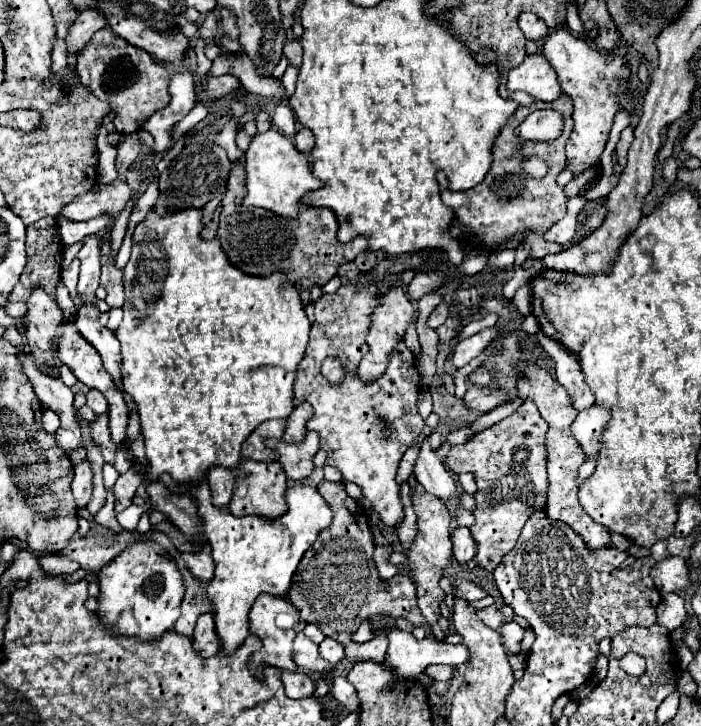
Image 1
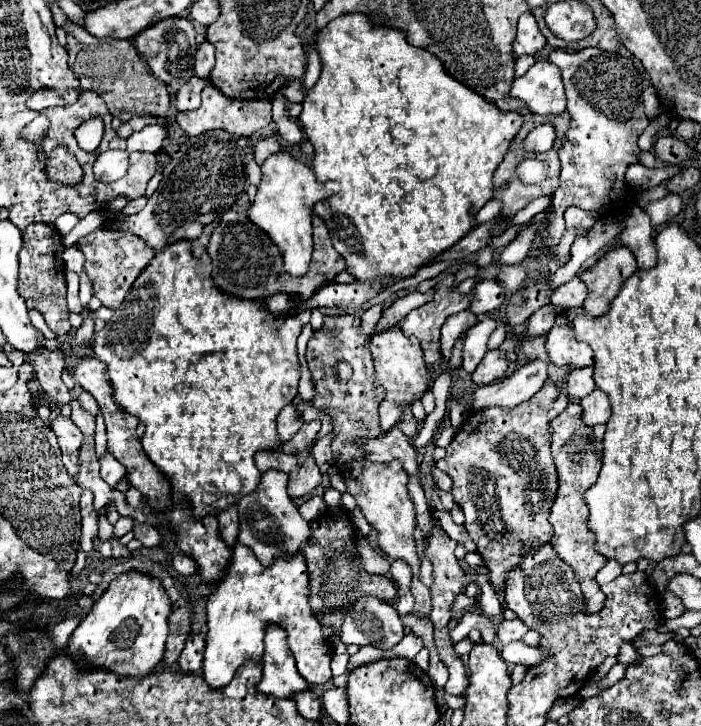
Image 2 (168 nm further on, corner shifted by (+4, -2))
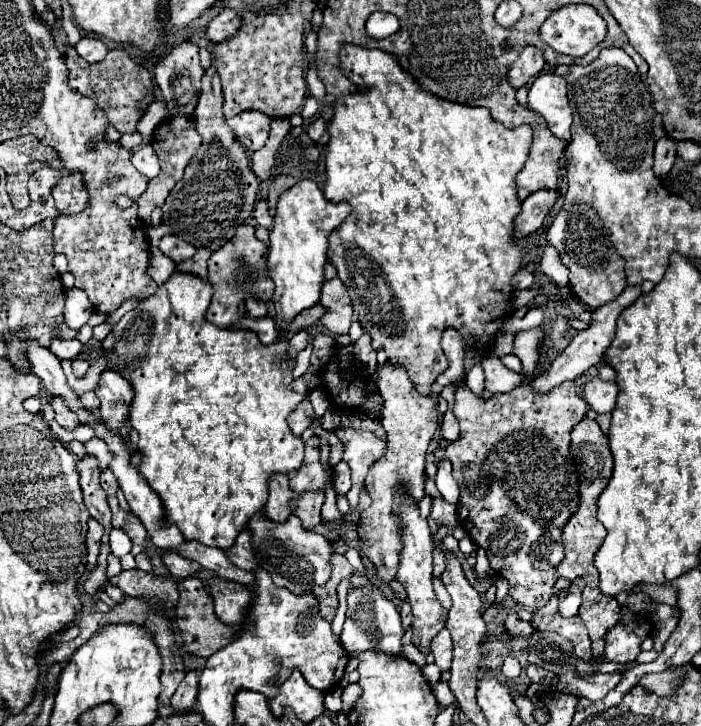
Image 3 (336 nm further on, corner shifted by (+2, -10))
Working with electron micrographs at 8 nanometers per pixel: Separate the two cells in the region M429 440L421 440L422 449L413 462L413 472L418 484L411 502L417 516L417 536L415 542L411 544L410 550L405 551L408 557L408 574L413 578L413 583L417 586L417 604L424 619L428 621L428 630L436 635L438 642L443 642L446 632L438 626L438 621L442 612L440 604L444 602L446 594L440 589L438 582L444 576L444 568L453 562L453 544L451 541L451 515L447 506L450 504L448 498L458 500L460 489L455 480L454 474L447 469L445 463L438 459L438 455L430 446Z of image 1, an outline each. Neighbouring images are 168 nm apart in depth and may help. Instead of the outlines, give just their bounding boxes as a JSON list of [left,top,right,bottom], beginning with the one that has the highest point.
[[413,440,460,504],[405,483,453,642]]

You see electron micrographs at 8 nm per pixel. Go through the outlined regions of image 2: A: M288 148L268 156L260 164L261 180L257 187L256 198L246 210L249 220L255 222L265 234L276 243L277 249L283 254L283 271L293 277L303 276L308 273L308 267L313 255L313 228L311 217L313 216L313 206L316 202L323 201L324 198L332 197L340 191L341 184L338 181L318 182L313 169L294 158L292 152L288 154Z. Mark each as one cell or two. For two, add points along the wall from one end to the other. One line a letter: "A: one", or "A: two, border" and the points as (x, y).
A: one

